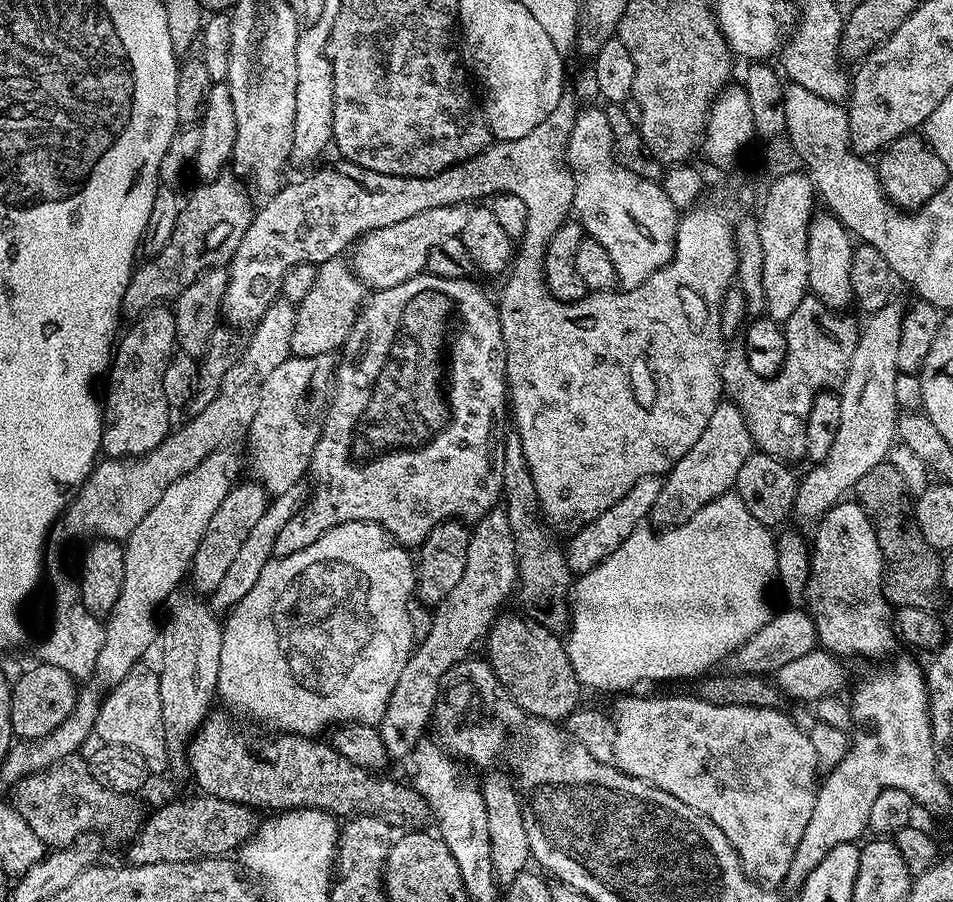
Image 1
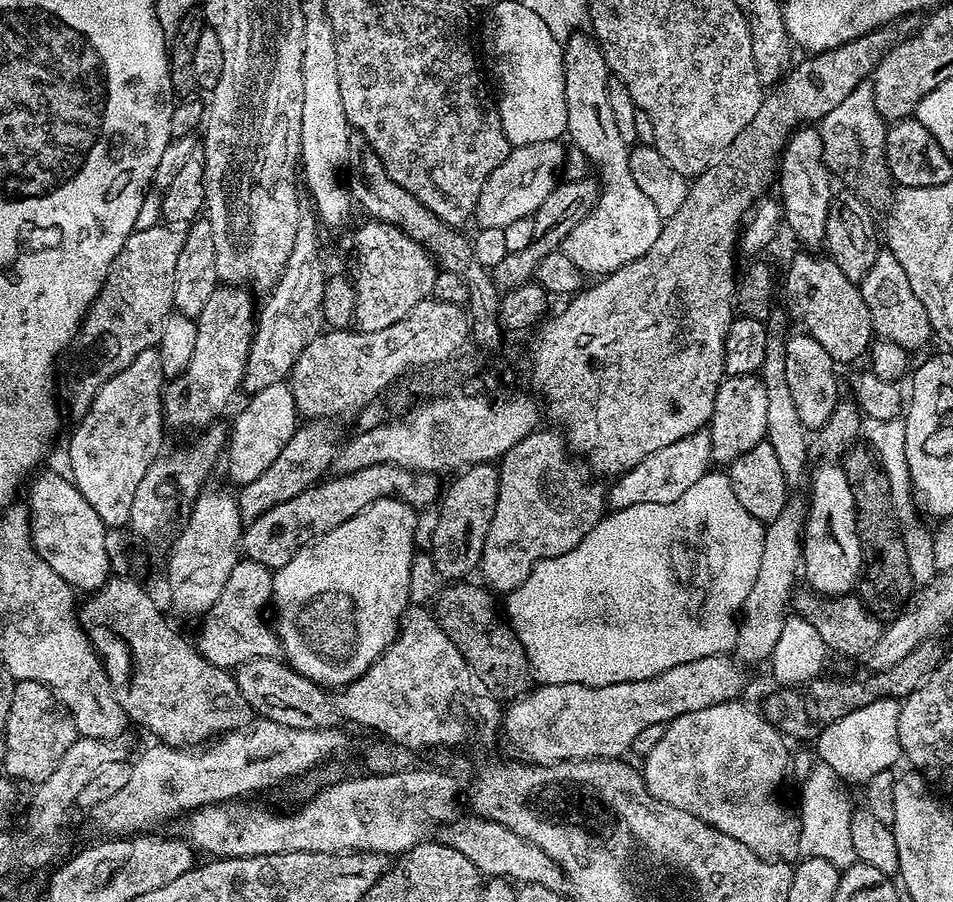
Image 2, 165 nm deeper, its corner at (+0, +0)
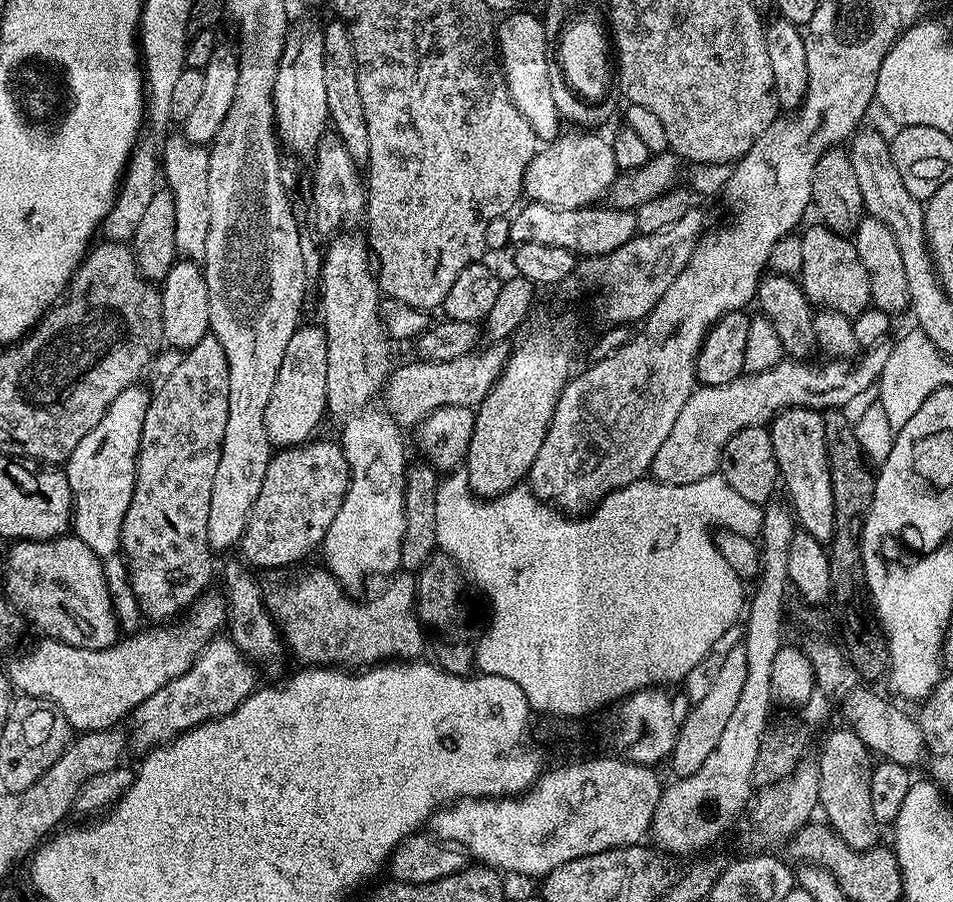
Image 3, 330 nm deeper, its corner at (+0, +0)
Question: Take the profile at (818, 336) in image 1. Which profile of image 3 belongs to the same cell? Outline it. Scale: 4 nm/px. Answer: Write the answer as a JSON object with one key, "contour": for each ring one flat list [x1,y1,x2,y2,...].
{"contour":[[823,222,815,223,799,233,802,242,802,266,798,275,801,288,809,301,821,309,829,308,850,318,865,312,872,304,870,274,866,266,862,266,862,258,858,258,855,243,847,236,830,231]]}

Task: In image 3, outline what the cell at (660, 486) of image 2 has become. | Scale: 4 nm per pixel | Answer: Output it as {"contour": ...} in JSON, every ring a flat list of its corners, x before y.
{"contour":[[875,344,855,362,829,359,824,362,828,364,812,364,808,360,785,358,768,372,741,374,725,384,697,387,690,398,686,398,686,406,682,406,682,414,678,414,666,442,662,442,658,454,654,454,651,475,657,476,660,484,685,484,715,476,722,450,735,432,767,425,787,408,843,409,850,398,879,381,886,358,890,358,889,345]]}

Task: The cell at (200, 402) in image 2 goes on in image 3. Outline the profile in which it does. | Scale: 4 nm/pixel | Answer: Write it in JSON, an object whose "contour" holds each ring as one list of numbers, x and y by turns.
{"contour":[[211,334,198,341,198,346,187,349,181,355,174,374,163,377,159,381,160,389,148,401,146,418,142,422,142,442,136,459,136,481,134,494,130,502,130,510,126,510,126,518,122,522,120,535,120,552,128,565,128,579,132,581,132,592,136,595,139,611,148,622,172,622,185,610,192,607,198,597,209,591,212,580,212,559,214,553,208,546,208,523,210,522,210,489,214,487,214,473,218,470,218,458,222,458,222,438,226,434,226,414,230,410,230,366,226,362,226,350,218,342,218,338]]}

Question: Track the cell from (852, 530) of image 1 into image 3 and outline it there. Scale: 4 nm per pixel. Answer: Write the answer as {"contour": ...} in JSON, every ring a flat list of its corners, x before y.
{"contour":[[787,408,770,421,770,431,774,458,780,467,780,480,783,487,784,484,788,487,787,499,799,527,818,541,831,541,834,534,834,490,830,482,823,415,814,408]]}

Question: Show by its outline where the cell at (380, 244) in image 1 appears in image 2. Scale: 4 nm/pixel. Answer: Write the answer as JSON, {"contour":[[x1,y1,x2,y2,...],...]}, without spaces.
{"contour":[[560,140,515,145,482,186,474,213,475,219,480,219,479,227,503,229,510,226,510,222,518,222,518,218,535,216,538,206,542,206,542,201,558,183,556,175,564,164,562,145]]}

